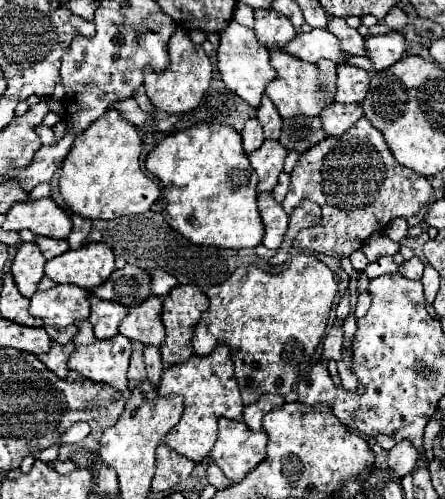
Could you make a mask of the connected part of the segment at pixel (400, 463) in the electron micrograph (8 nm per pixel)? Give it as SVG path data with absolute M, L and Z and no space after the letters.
M404 439L388 451L388 467L402 479L406 473L414 469L418 457L420 457L420 451L412 445L412 441Z

